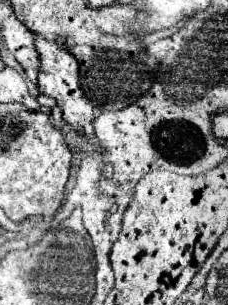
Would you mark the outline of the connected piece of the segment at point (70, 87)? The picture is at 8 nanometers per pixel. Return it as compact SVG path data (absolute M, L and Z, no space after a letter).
M36 36L36 50L40 54L40 74L38 74L38 90L50 98L54 98L62 110L62 116L66 120L66 124L72 126L72 130L78 132L78 136L82 136L84 140L88 140L84 128L90 126L94 122L94 106L92 102L84 96L84 92L80 90L80 82L78 82L78 62L76 58L64 50L58 42L46 40L42 36Z

